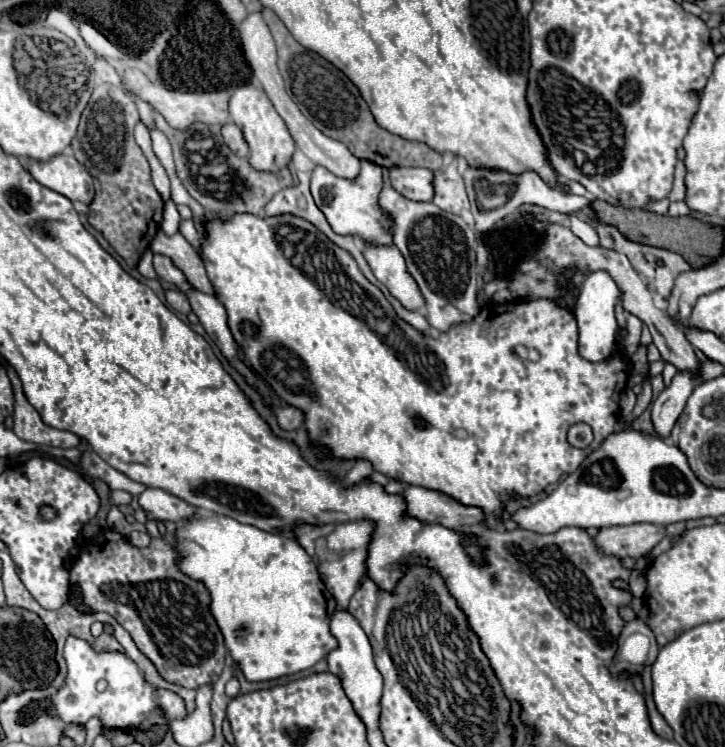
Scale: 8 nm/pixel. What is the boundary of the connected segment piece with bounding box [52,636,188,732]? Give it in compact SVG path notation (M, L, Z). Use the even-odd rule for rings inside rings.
M68 636L64 644L64 660L68 666L66 680L52 698L52 704L56 708L56 714L62 722L66 724L86 724L90 718L98 718L104 728L114 728L114 730L132 730L142 724L142 720L156 712L162 714L166 720L180 720L186 718L186 706L184 700L164 688L154 688L144 674L138 670L136 662L130 660L124 652L114 652L114 650L94 650L86 640L78 636ZM106 680L108 690L98 692L96 682Z

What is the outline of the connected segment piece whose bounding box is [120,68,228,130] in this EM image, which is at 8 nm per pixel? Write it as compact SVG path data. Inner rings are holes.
M126 68L126 70L120 72L120 76L124 80L124 88L134 92L140 100L148 102L154 110L158 110L172 128L182 130L182 128L188 128L196 120L204 122L208 126L228 122L228 94L224 90L216 90L216 92L182 92L182 90L166 89L163 83L154 84L154 82L150 82L136 68Z

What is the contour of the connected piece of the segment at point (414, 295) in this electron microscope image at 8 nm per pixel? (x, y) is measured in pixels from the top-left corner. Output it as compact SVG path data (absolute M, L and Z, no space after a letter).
M394 246L390 248L364 248L366 260L374 272L374 276L390 290L390 294L400 300L400 304L406 310L422 310L426 306L426 300L416 284L416 280L410 276L404 256Z

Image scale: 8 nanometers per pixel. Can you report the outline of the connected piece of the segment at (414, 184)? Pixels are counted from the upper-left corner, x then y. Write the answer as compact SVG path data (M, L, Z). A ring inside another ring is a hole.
M390 168L390 182L408 200L430 202L434 198L434 172L428 168Z

